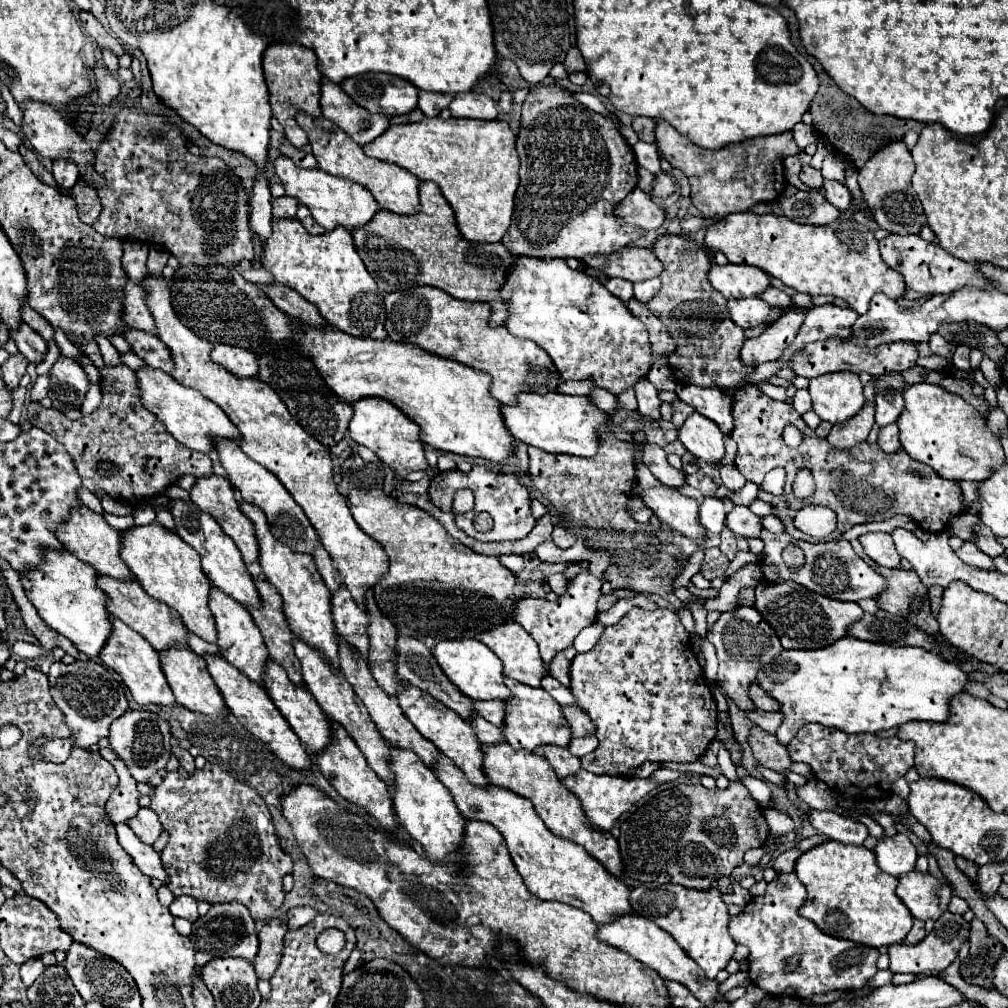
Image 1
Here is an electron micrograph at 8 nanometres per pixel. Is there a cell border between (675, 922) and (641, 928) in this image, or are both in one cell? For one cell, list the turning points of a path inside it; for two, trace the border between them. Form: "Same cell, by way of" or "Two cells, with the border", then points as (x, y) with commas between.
Two cells, with the border (634, 914), (650, 919), (663, 931), (669, 933), (670, 938), (673, 938), (678, 943), (678, 946), (685, 950), (686, 956), (693, 959), (703, 970)

